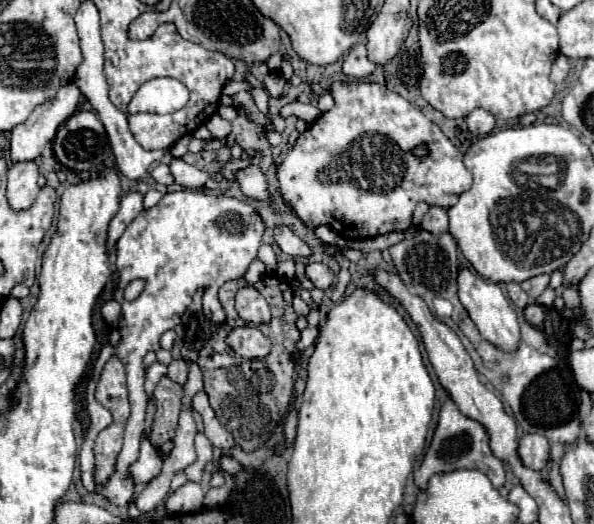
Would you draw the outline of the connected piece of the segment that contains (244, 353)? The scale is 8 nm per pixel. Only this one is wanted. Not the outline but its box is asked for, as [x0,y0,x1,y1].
[227,327,271,359]

